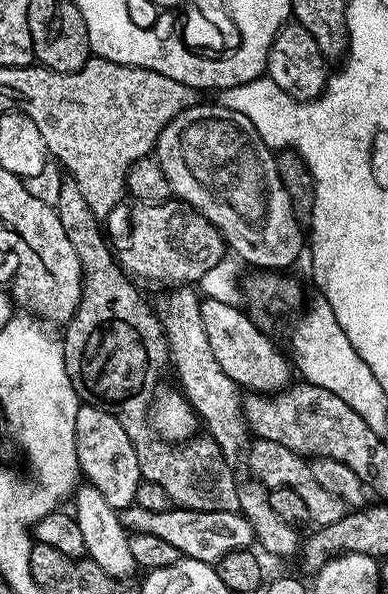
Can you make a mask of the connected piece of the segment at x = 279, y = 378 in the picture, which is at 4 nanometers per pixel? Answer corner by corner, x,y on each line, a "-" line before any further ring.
202,300
200,319
208,334
208,346
212,346
212,354
216,357
216,362
220,362
220,370
224,370
224,374
228,374
228,378
232,378
239,389
250,394
281,392
292,380
291,361
287,353
282,353
239,308
237,303

